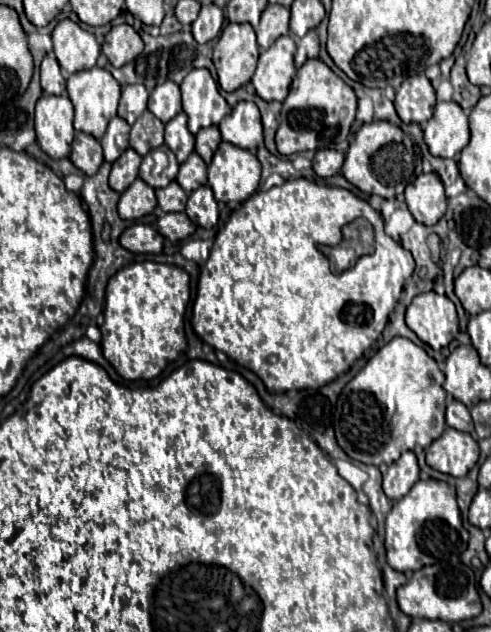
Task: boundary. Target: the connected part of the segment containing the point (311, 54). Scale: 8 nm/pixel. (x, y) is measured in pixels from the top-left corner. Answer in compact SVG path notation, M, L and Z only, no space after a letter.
M310 30L304 38L300 38L298 42L298 52L294 56L294 64L296 68L300 68L306 60L310 58L318 58L318 50L320 50L320 44L318 44L318 34L314 30Z

